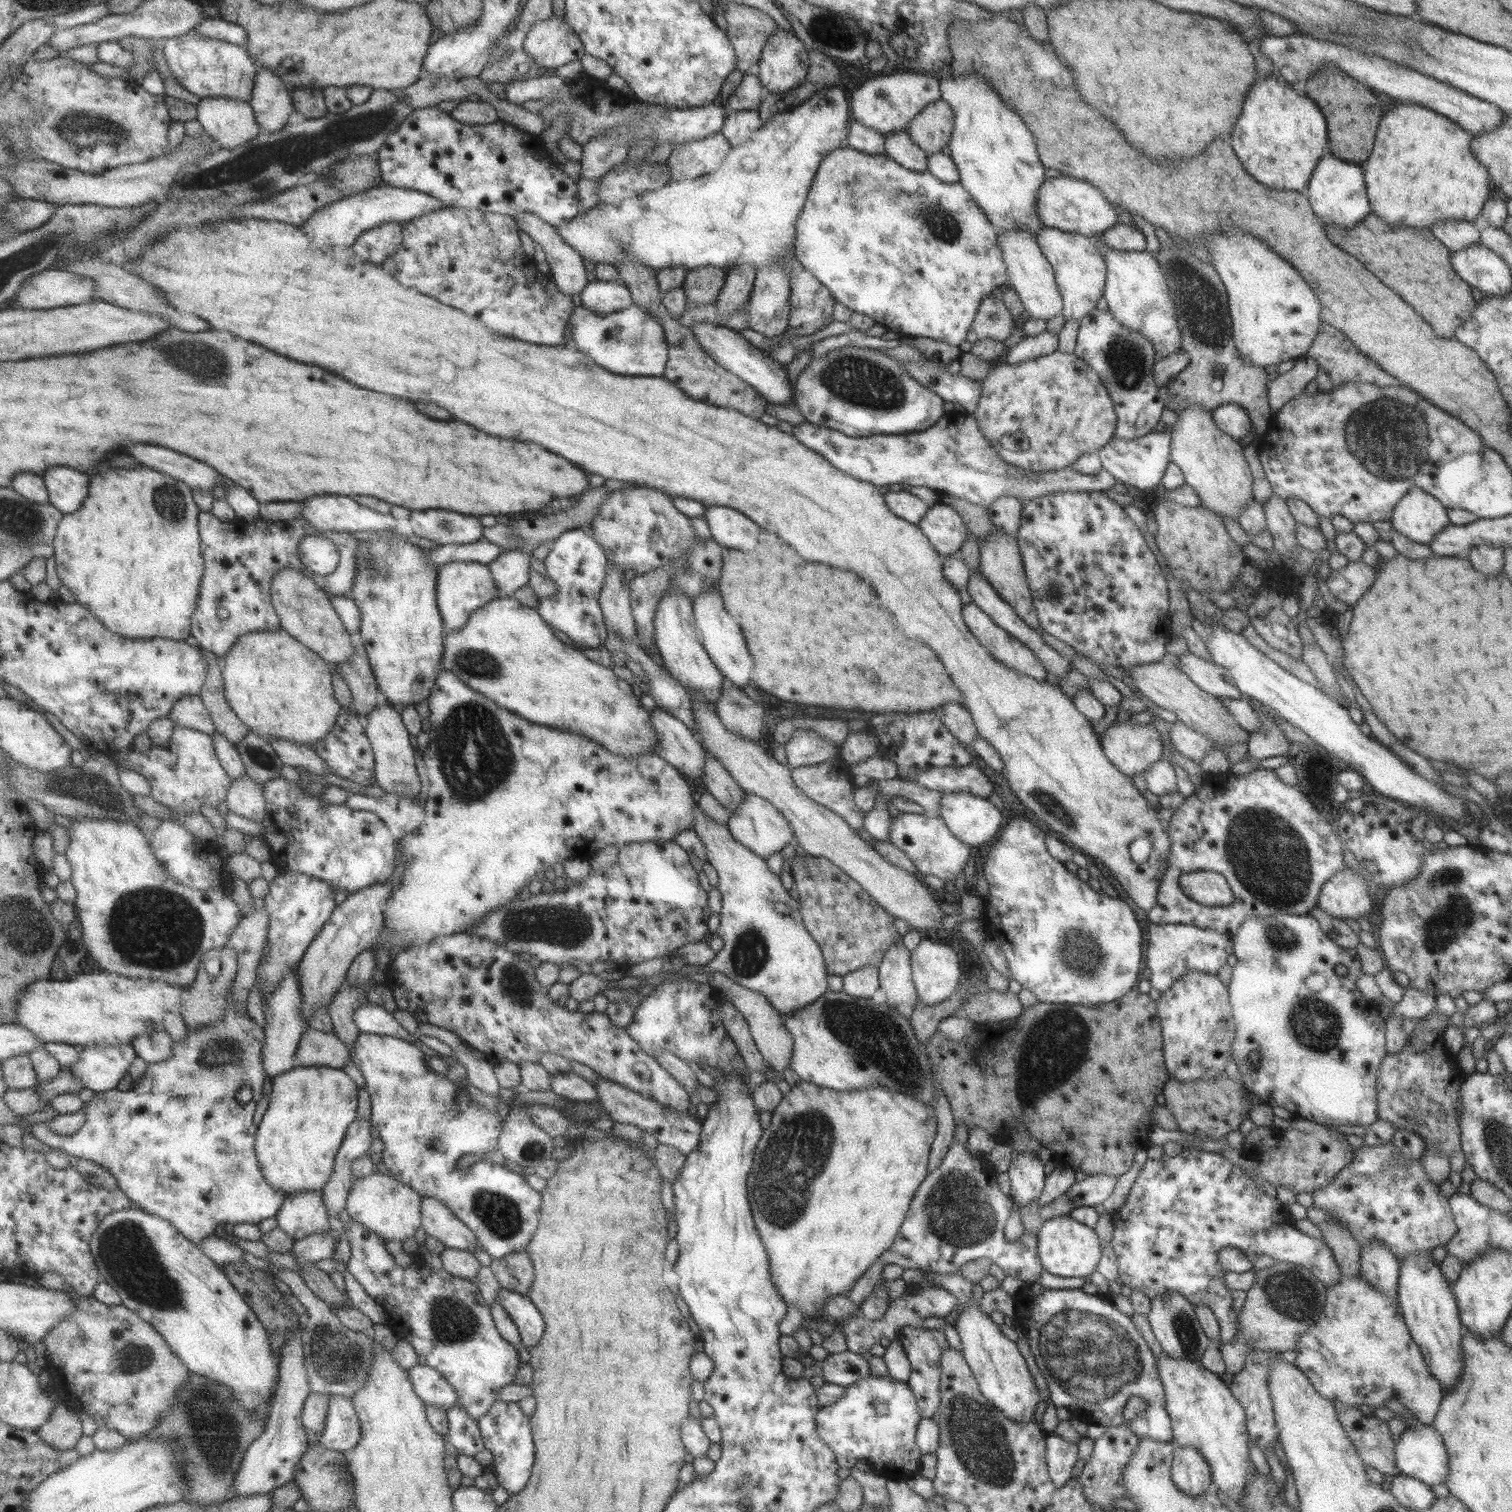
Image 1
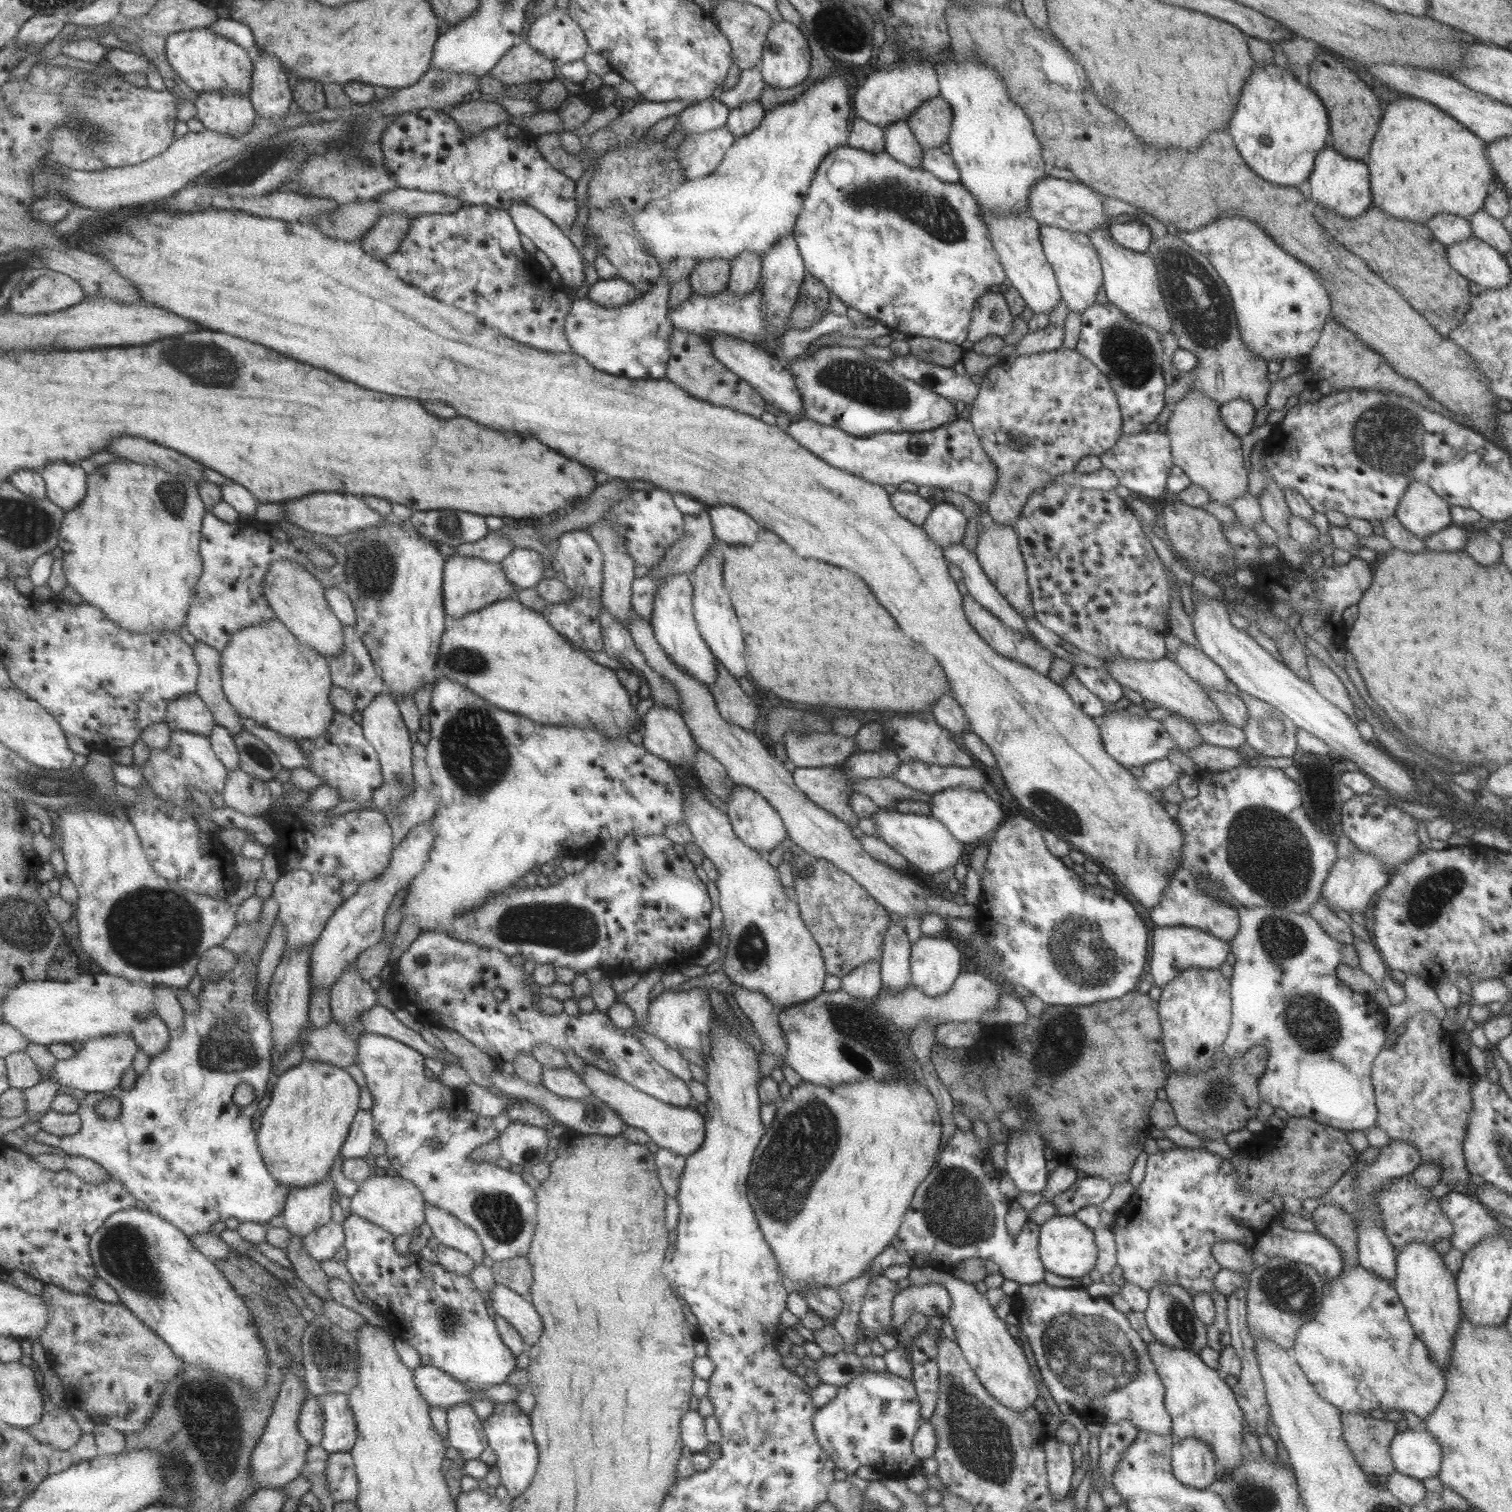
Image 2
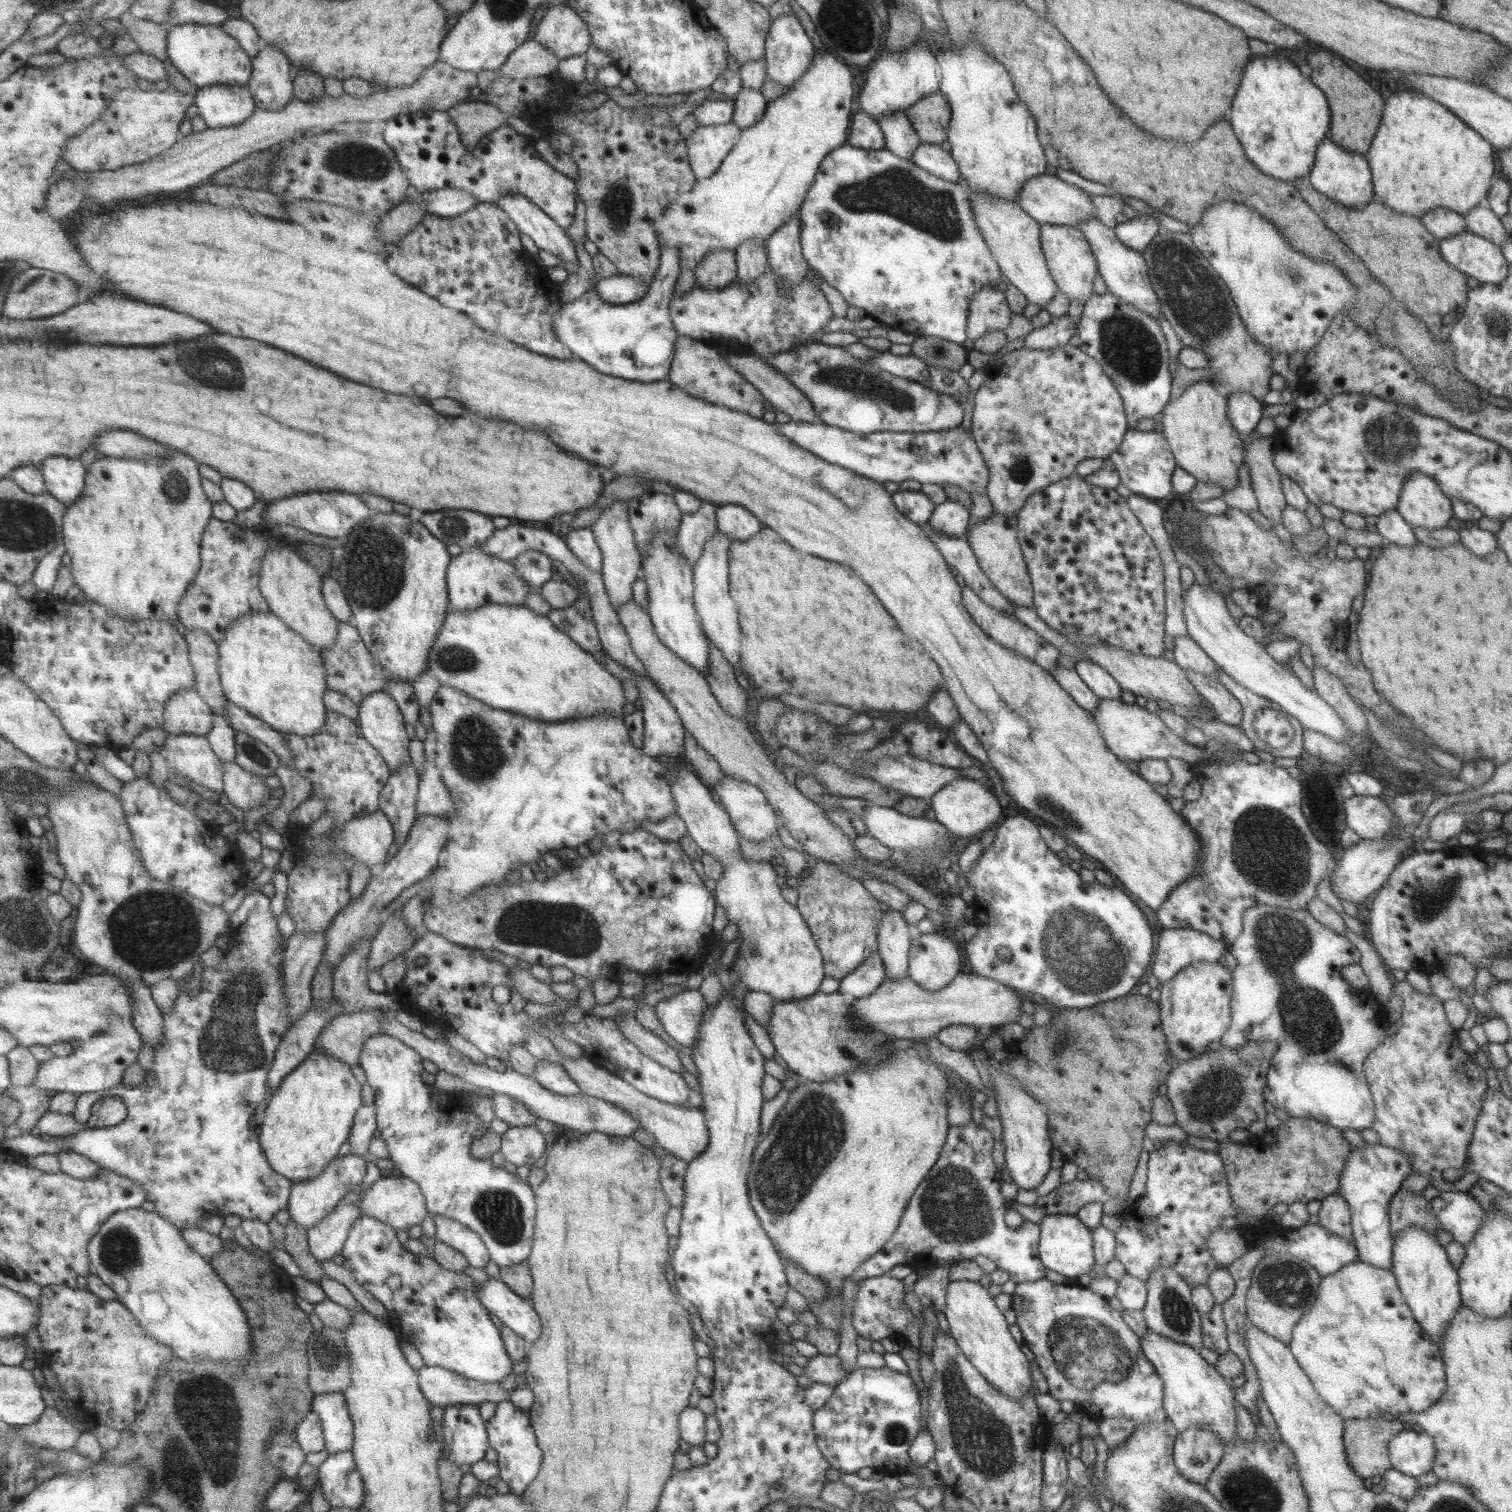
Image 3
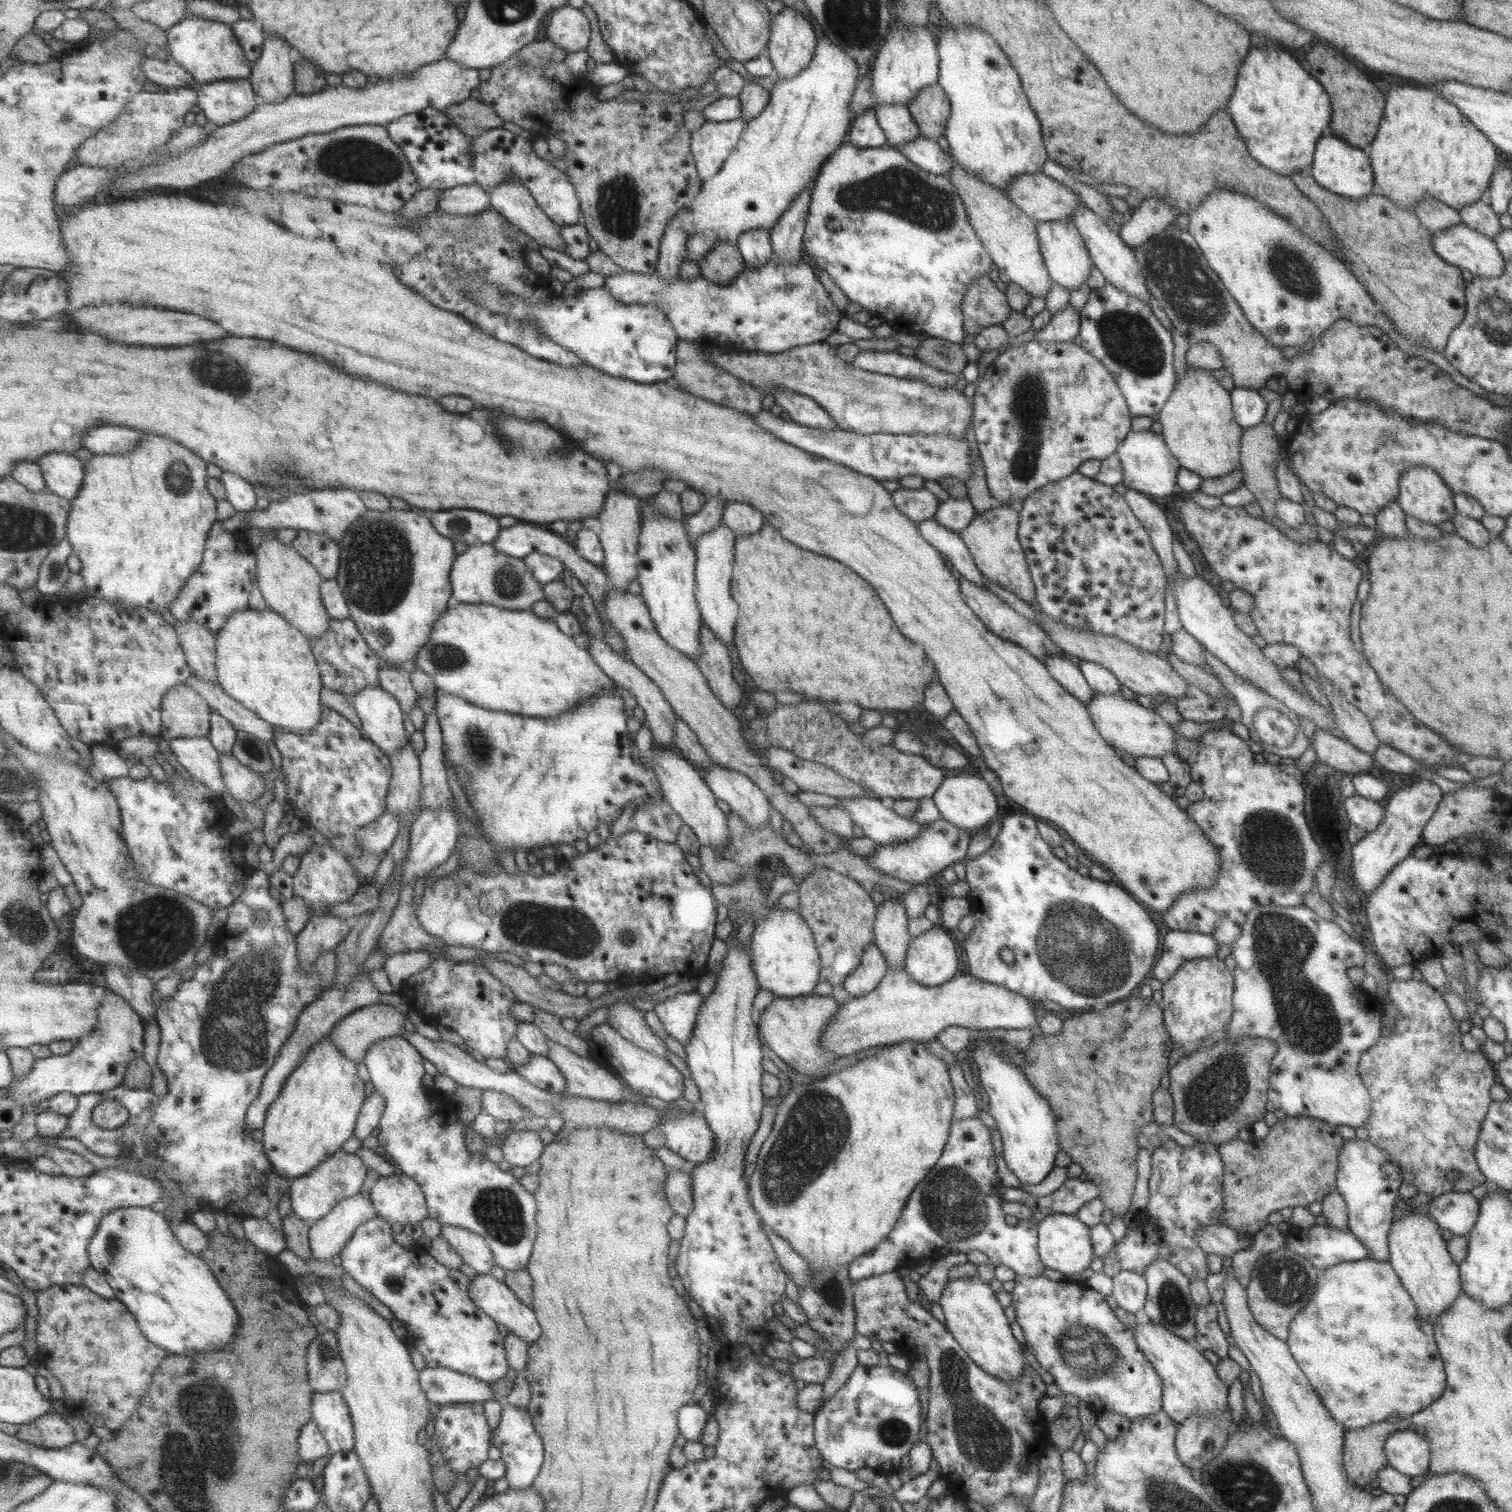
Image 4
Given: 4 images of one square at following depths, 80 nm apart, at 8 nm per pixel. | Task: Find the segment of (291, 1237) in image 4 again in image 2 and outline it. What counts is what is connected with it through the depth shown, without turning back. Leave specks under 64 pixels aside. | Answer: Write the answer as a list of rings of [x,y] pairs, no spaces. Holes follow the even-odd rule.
[[[293,1235],[288,1246],[287,1257],[293,1263],[292,1268],[312,1291],[324,1301],[331,1299],[330,1277],[323,1272],[320,1261],[313,1258],[303,1243],[305,1238]]]

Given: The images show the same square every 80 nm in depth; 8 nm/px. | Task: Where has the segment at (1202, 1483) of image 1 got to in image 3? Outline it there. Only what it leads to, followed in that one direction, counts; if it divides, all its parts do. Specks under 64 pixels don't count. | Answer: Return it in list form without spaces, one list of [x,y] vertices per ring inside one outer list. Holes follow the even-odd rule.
[[[1187,1428],[1177,1433],[1172,1457],[1187,1481],[1204,1485],[1225,1452],[1225,1445],[1210,1430]]]

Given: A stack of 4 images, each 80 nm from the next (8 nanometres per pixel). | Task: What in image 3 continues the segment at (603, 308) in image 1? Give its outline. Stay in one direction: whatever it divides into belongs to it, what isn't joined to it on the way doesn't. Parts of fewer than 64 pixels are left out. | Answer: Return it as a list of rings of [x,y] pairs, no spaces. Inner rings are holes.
[[[616,275],[598,279],[594,291],[601,300],[620,305],[641,299],[648,286],[649,282],[640,282],[627,275]]]

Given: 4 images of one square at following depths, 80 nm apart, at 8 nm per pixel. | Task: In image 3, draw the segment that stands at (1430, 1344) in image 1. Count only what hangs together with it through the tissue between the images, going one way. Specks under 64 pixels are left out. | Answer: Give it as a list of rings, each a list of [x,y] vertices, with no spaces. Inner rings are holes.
[[[1409,1227],[1403,1233],[1397,1233],[1392,1244],[1392,1269],[1396,1283],[1409,1307],[1414,1321],[1422,1328],[1422,1332],[1440,1344],[1442,1334],[1449,1326],[1450,1320],[1461,1307],[1458,1288],[1458,1274],[1447,1260],[1445,1249],[1436,1241],[1436,1236],[1423,1229]]]

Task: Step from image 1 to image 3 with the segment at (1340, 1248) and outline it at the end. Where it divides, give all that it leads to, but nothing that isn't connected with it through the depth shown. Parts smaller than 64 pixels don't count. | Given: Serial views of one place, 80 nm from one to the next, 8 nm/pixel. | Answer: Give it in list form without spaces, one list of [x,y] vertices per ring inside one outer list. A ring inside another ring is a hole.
[[[1337,1194],[1325,1196],[1321,1201],[1321,1210],[1316,1215],[1319,1227],[1345,1241],[1353,1241],[1350,1210],[1341,1196]]]

